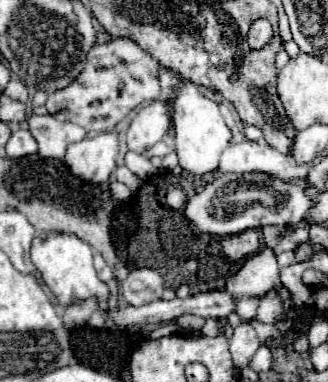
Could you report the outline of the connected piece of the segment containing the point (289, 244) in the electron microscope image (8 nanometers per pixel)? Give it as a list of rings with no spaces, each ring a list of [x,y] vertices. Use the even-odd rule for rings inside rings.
[[[301,221],[301,223],[297,223],[297,225],[293,225],[285,231],[285,237],[279,241],[283,247],[275,245],[273,253],[279,255],[281,251],[291,251],[291,249],[295,249],[301,243],[307,243],[307,241],[309,241],[309,225],[305,221]]]

